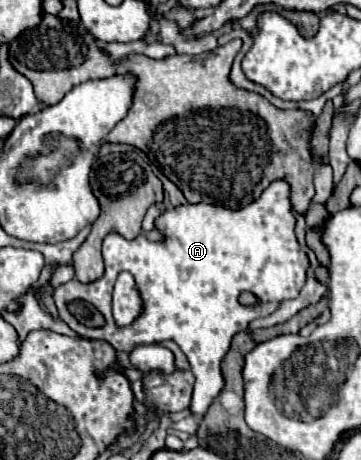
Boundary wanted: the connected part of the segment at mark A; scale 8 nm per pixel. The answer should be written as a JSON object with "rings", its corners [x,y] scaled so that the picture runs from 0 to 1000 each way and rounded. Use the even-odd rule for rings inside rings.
{"rings":[[[762,391],[717,435],[690,443],[668,457],[634,457],[596,443],[529,443],[529,448],[496,448],[485,452],[485,513],[468,513],[452,526],[413,526],[402,513],[385,513],[380,522],[346,522],[341,513],[302,509],[283,528],[283,557],[288,565],[288,596],[269,617],[213,617],[213,609],[191,609],[186,617],[169,617],[152,626],[152,661],[169,683],[169,696],[186,700],[219,730],[252,735],[252,739],[291,739],[319,752],[324,765],[363,765],[385,748],[418,748],[446,739],[479,739],[496,748],[496,757],[512,765],[524,796],[540,813],[540,848],[529,870],[529,900],[557,909],[568,904],[579,878],[601,865],[601,857],[618,843],[618,817],[612,817],[612,778],[634,761],[640,735],[684,717],[690,700],[723,687],[751,683],[778,652],[817,648],[828,630],[845,617],[845,591],[856,583],[850,557],[834,548],[834,535],[817,517],[817,470],[801,443],[801,400],[784,391]],[[335,587],[352,587],[368,596],[391,657],[402,657],[402,674],[380,687],[380,696],[363,709],[324,709],[307,683],[307,635],[313,613]],[[673,630],[690,630],[717,652],[712,665],[668,665],[662,639]],[[230,652],[258,661],[285,687],[291,709],[285,713],[241,713],[219,704],[197,678],[191,657]]]}

